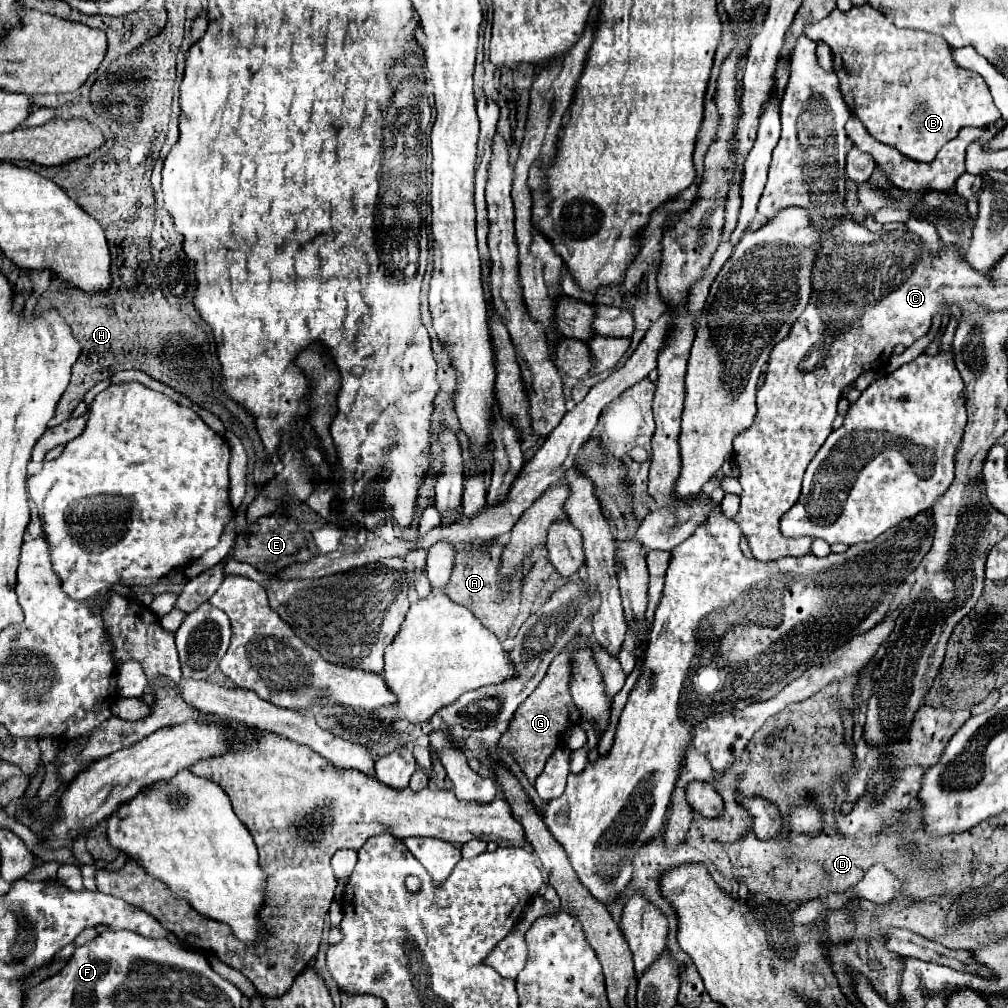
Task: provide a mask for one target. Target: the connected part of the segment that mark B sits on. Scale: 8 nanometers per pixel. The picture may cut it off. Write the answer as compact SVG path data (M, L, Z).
M869 5L851 7L849 11L839 11L835 7L821 21L805 23L803 31L809 39L823 41L831 47L835 59L833 67L841 83L843 99L851 113L865 123L867 131L875 139L897 147L911 159L929 163L945 143L957 137L961 127L985 127L1001 117L985 79L975 71L957 67L949 55L949 45L939 35L899 29L891 19Z

